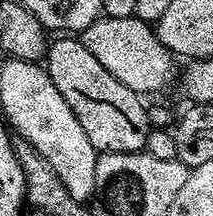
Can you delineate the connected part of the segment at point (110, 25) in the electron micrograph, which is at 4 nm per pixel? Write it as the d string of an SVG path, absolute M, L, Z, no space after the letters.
M100 16L80 32L80 41L84 44L84 48L88 48L88 52L92 52L92 56L96 56L96 60L100 60L100 64L104 64L104 68L108 68L108 72L112 72L112 76L116 76L116 80L120 80L120 84L132 88L140 96L154 94L157 90L164 89L173 78L175 81L175 55L171 54L168 48L164 48L164 44L160 44L160 40L154 34L154 26L149 22L141 22L139 18L133 16L129 18Z

